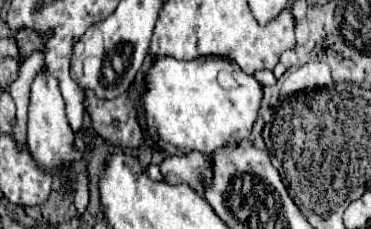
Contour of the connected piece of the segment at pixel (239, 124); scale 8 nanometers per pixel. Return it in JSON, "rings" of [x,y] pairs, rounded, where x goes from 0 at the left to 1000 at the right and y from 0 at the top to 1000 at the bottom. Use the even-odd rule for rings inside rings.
{"rings":[[[469,249],[420,258],[394,328],[394,406],[383,424],[383,459],[394,476],[394,546],[399,581],[415,598],[426,642],[453,677],[507,677],[512,659],[577,668],[609,633],[642,633],[647,607],[663,607],[679,572],[695,476],[706,459],[706,371],[685,345],[685,328],[663,328],[647,293],[604,249],[539,249],[518,266],[480,266]],[[593,310],[625,328],[625,371],[604,380],[588,354]]]}

